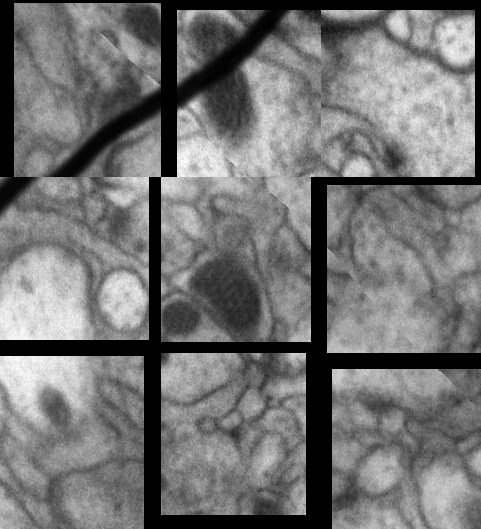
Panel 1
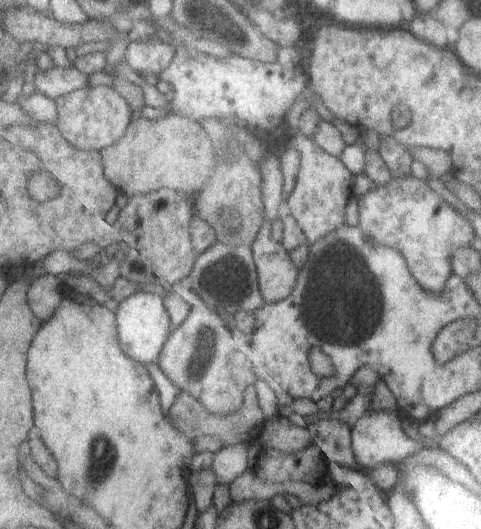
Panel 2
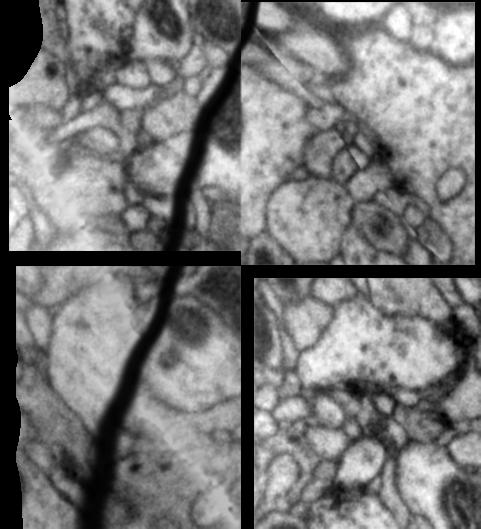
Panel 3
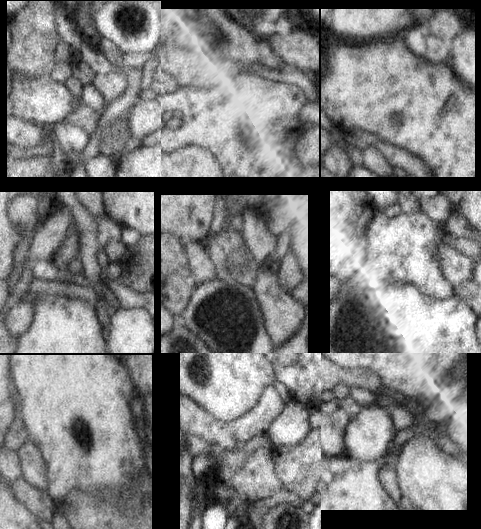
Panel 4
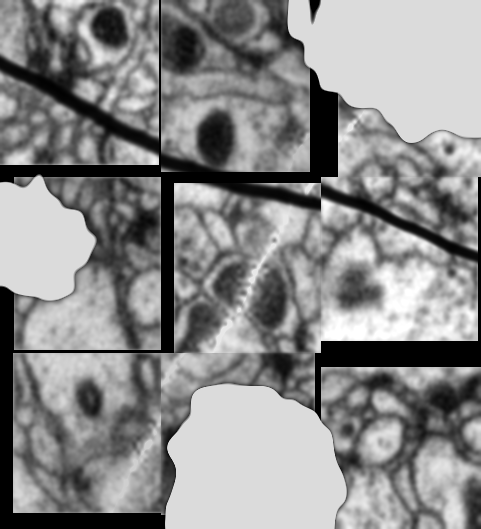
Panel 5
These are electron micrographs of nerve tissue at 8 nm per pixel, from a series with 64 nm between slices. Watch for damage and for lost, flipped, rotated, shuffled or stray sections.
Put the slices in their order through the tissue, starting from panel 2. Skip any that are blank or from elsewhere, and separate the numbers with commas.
2, 4, 5, 1, 3

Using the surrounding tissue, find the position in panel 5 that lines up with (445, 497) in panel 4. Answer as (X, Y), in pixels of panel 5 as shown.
(461, 505)

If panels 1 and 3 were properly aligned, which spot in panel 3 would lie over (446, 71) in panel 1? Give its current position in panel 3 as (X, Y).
(446, 66)

